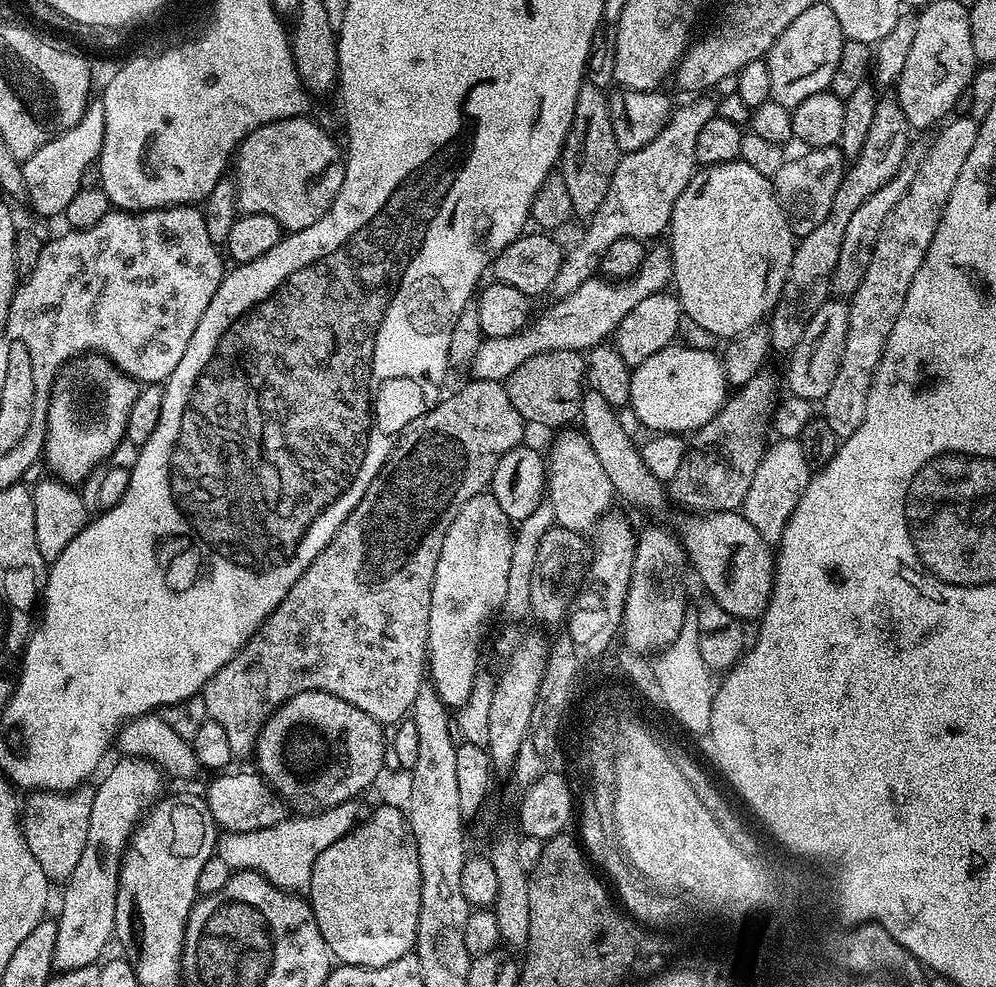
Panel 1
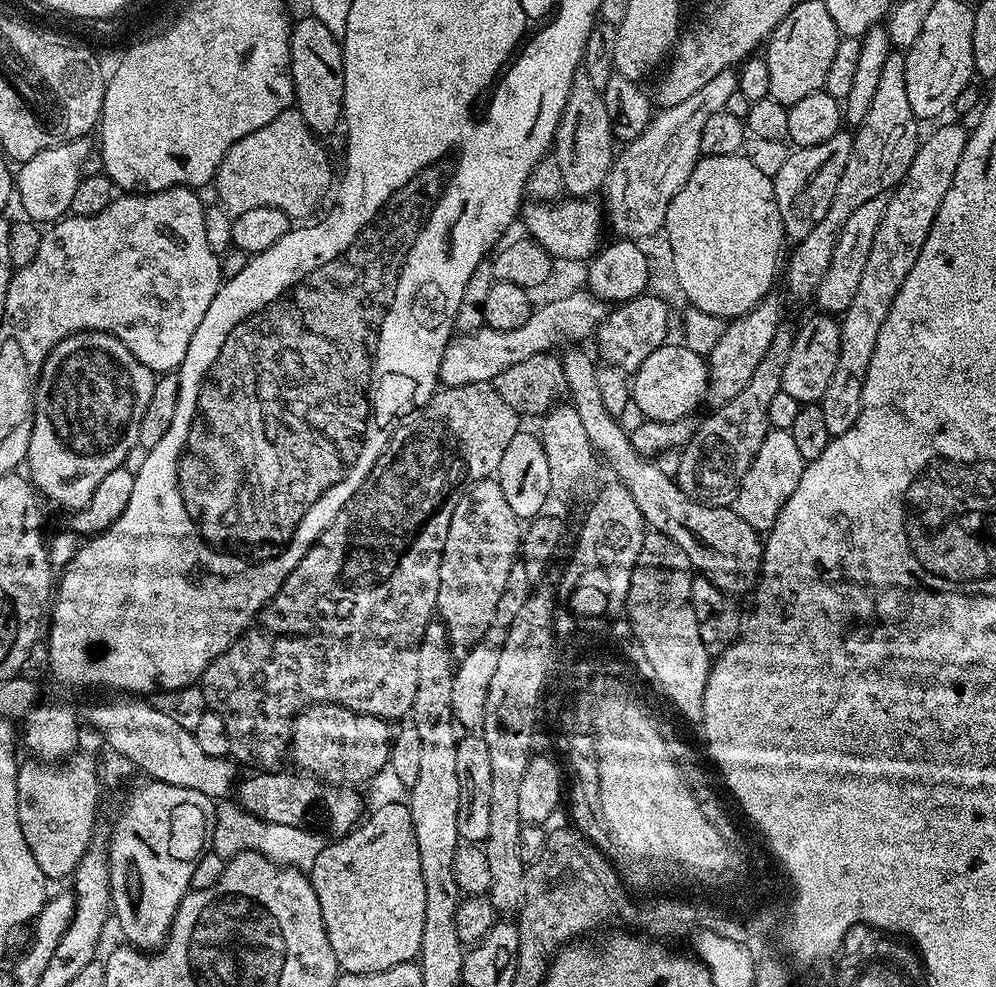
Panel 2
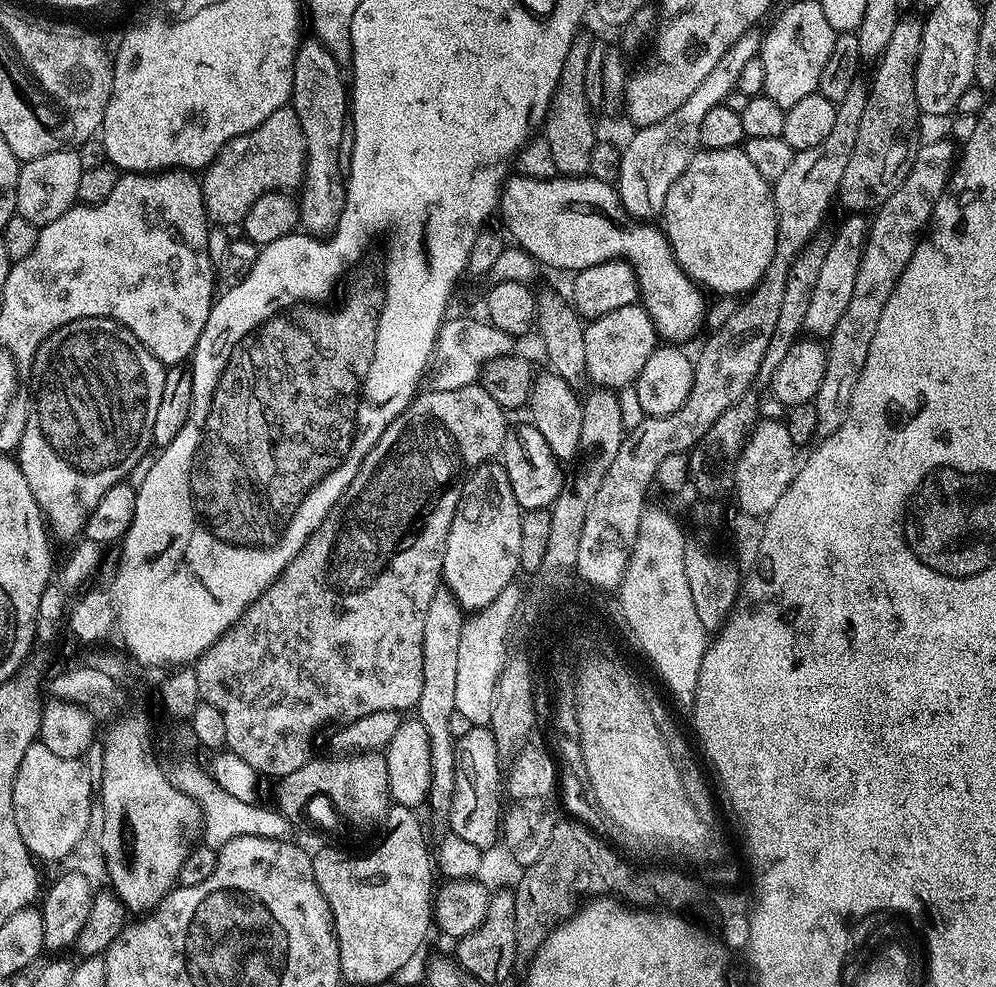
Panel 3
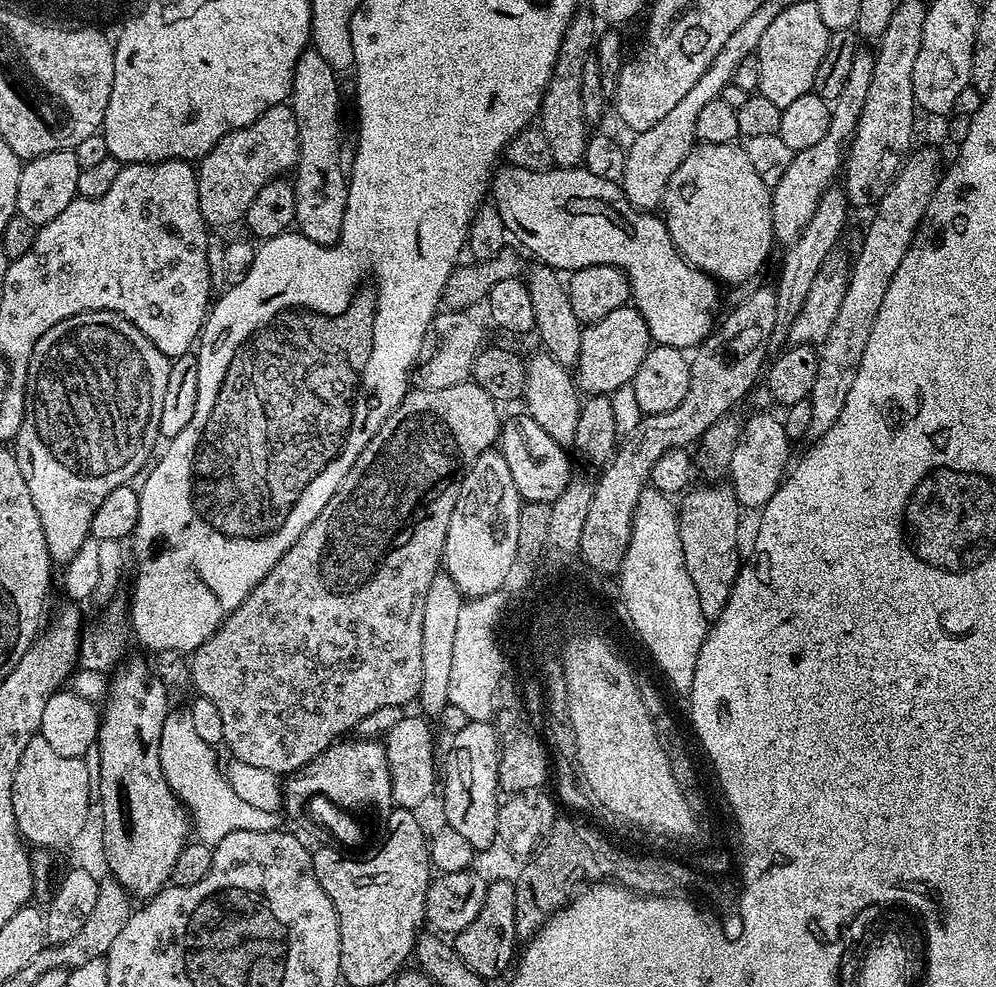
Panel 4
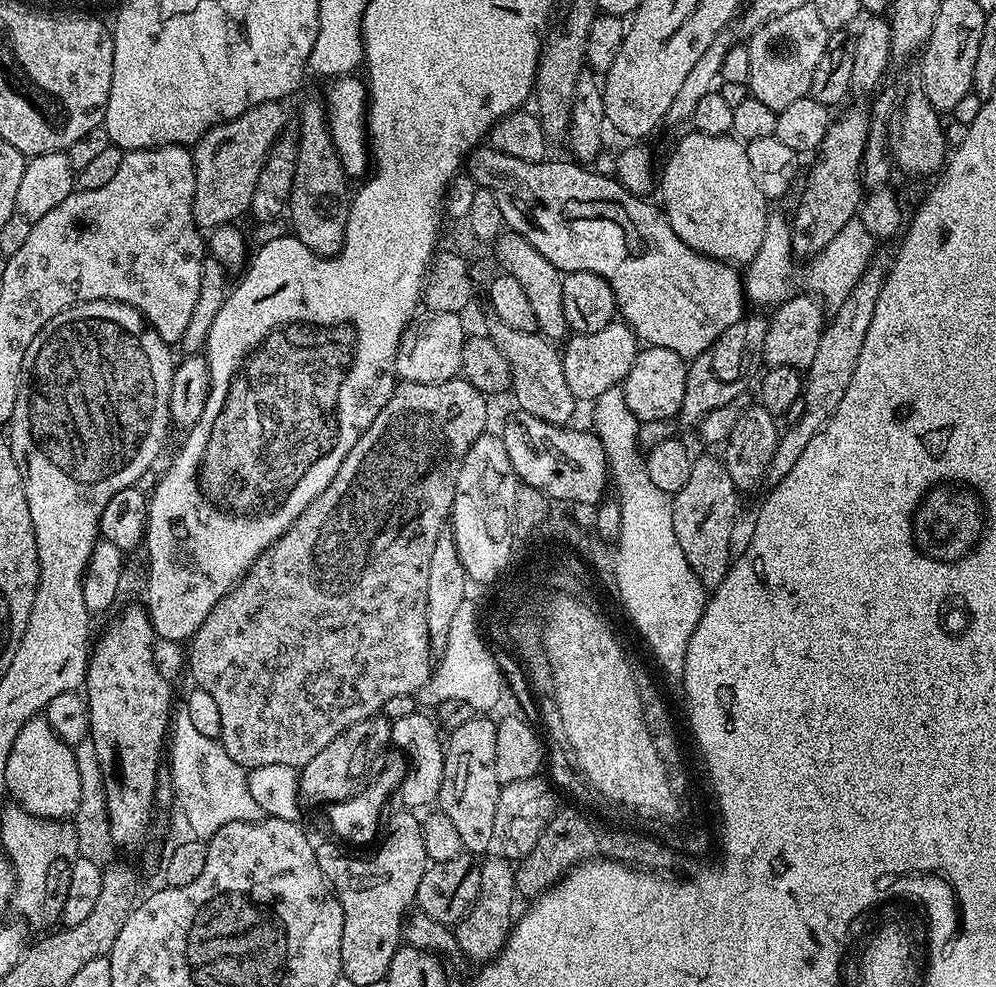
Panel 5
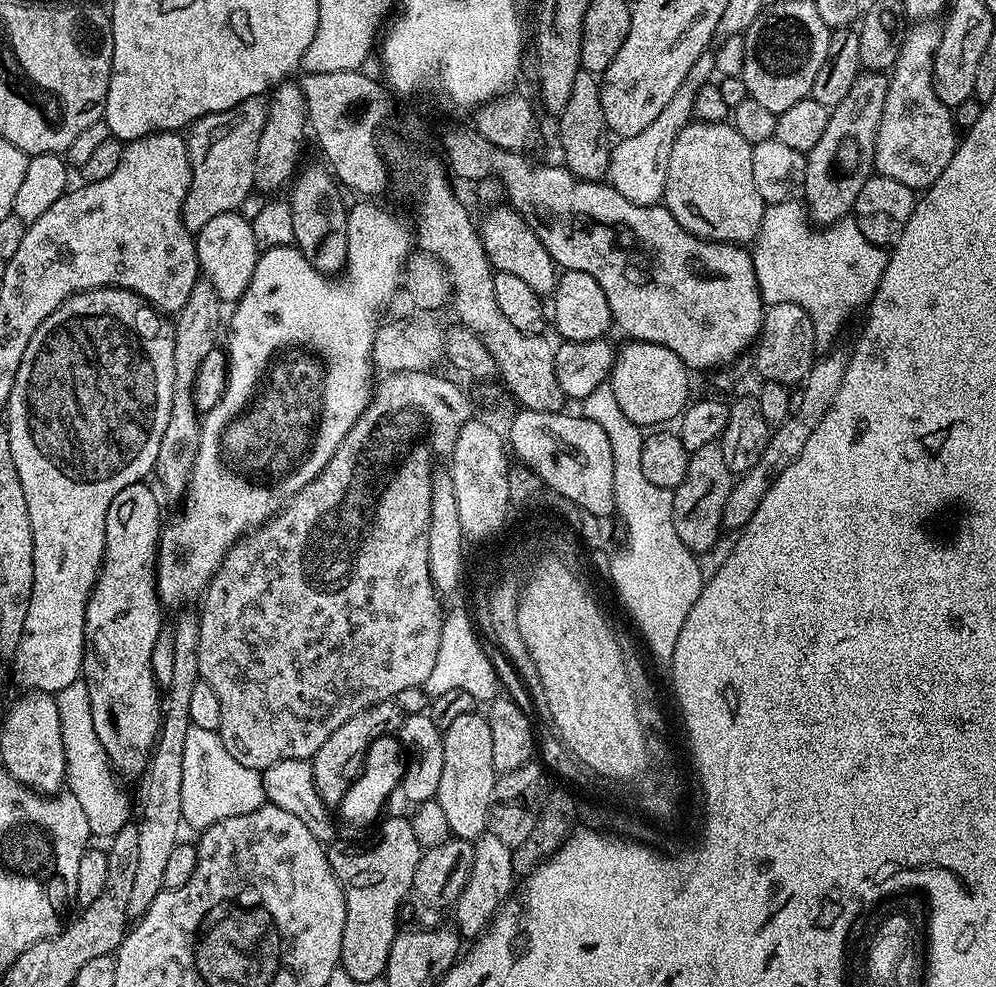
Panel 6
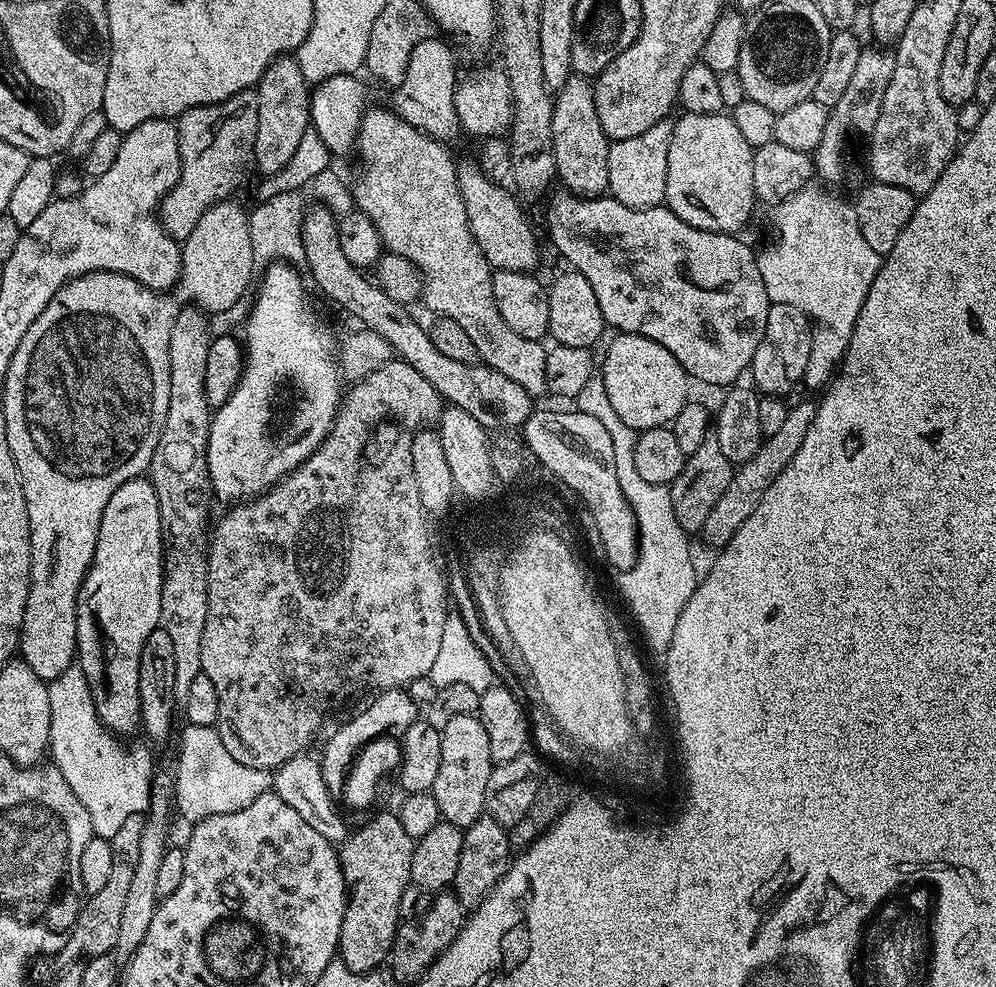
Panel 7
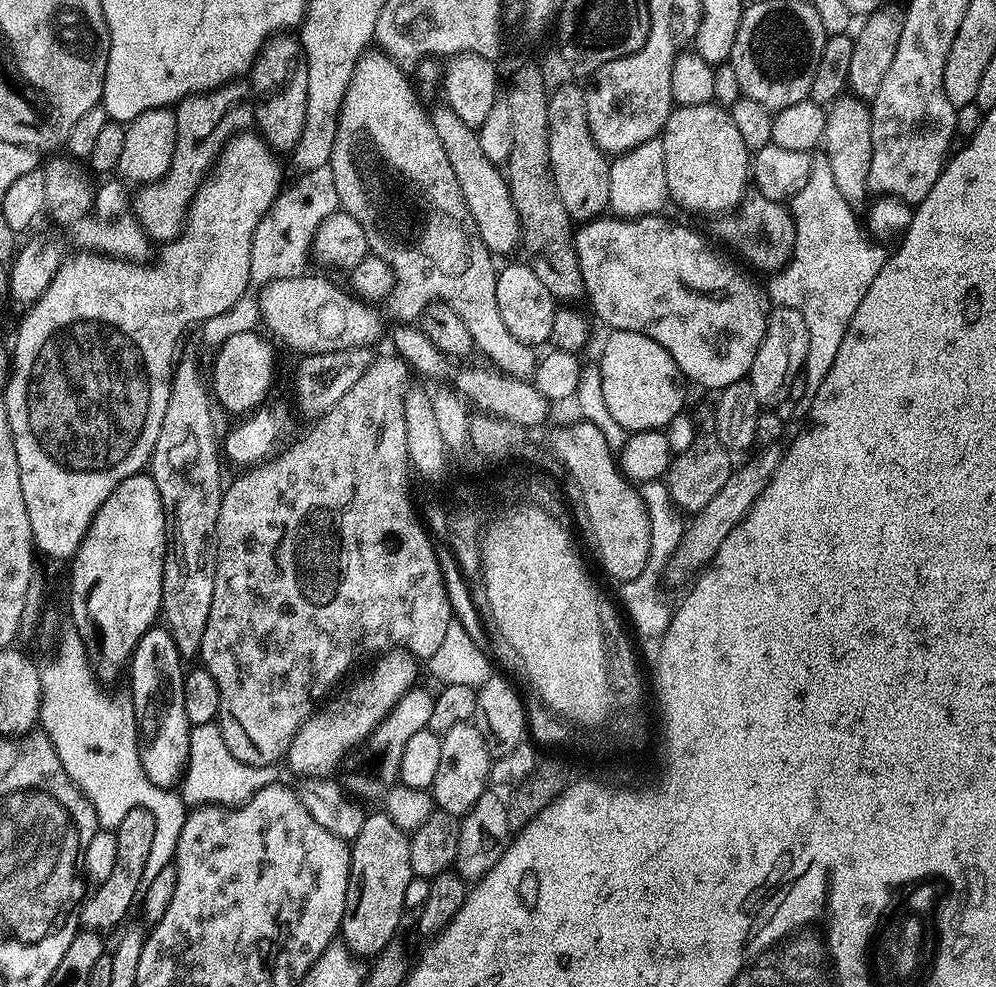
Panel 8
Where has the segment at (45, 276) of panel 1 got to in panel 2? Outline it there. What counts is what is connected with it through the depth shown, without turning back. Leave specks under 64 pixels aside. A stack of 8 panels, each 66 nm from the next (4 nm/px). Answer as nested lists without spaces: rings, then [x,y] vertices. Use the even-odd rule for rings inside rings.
[[[167,188],[161,192],[133,192],[120,194],[113,198],[104,210],[96,216],[75,216],[69,214],[53,223],[44,232],[42,246],[38,246],[38,254],[30,266],[22,266],[15,269],[10,278],[10,286],[6,290],[6,310],[3,315],[8,319],[8,328],[16,332],[14,343],[20,349],[22,358],[28,364],[41,366],[46,362],[48,351],[62,338],[66,338],[75,332],[111,332],[142,362],[151,372],[157,374],[172,374],[180,367],[180,363],[186,358],[186,350],[190,350],[190,338],[194,338],[194,330],[198,330],[202,318],[206,318],[206,310],[210,310],[210,302],[218,294],[222,283],[220,276],[221,257],[212,252],[206,242],[204,211],[205,202],[200,201],[201,193],[190,188]]]

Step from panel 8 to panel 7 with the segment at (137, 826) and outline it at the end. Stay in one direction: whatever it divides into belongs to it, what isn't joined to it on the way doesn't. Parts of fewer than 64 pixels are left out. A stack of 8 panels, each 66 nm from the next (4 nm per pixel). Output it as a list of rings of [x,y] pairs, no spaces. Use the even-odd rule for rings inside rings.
[[[145,813],[130,814],[130,818],[126,818],[126,823],[114,833],[114,838],[110,840],[110,874],[107,881],[102,885],[102,890],[98,890],[98,894],[88,896],[81,903],[76,924],[69,932],[64,947],[58,953],[59,959],[64,959],[64,962],[76,962],[81,958],[93,956],[106,956],[115,949],[126,893],[130,891],[130,882],[134,879],[134,870],[138,870],[138,849],[140,849],[142,843],[145,819]]]

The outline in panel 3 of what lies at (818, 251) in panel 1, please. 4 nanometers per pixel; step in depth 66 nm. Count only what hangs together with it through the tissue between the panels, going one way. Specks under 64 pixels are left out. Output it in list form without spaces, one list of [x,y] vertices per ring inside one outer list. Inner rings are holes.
[[[918,19],[901,20],[894,26],[894,34],[886,46],[886,50],[875,61],[876,73],[872,76],[872,85],[867,85],[866,110],[862,110],[862,122],[858,122],[858,139],[854,142],[854,151],[850,153],[850,162],[846,165],[846,171],[842,174],[842,182],[836,191],[838,204],[841,204],[848,214],[868,214],[879,208],[898,186],[910,174],[910,166],[916,157],[918,139],[916,140],[916,127],[922,121],[922,113],[916,95],[914,94],[914,74],[916,73],[916,62],[920,53],[920,39],[922,38],[922,24]]]

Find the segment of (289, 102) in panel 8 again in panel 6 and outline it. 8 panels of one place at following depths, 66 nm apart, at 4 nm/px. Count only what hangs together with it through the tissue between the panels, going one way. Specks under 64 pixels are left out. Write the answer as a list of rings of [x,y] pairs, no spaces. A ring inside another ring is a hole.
[[[285,82],[276,85],[268,100],[266,130],[262,130],[262,139],[258,142],[256,169],[254,170],[257,193],[276,192],[279,188],[289,187],[301,167],[300,151],[304,148],[304,132],[306,134],[308,131],[307,102],[299,83]]]

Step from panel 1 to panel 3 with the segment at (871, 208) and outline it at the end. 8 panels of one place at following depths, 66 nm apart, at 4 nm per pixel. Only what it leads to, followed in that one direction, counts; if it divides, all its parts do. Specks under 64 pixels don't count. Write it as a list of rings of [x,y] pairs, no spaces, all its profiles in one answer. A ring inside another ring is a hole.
[[[848,214],[843,217],[836,237],[824,249],[822,270],[818,270],[818,282],[814,286],[814,294],[810,294],[810,306],[806,309],[805,329],[818,338],[831,336],[834,326],[838,326],[838,318],[846,310],[850,298],[854,294],[854,281],[858,278],[858,266],[862,262],[864,247],[868,241],[869,217],[864,214]]]

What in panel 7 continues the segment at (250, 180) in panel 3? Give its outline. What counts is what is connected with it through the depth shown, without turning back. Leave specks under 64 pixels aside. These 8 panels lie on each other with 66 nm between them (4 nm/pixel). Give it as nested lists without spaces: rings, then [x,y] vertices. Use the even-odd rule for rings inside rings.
[[[255,91],[239,92],[217,104],[207,104],[186,110],[178,118],[180,129],[180,180],[169,190],[161,202],[158,215],[160,224],[168,235],[177,242],[182,242],[198,226],[202,214],[210,210],[210,206],[227,200],[232,191],[244,180],[244,171],[250,168],[254,156],[256,135],[258,134],[258,102]]]

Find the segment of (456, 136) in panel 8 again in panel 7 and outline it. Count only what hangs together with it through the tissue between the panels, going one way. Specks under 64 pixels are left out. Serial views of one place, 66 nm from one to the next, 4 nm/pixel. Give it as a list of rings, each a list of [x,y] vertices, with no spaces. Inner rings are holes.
[[[476,162],[461,163],[456,169],[456,181],[462,194],[462,202],[466,206],[470,230],[486,258],[489,269],[535,273],[536,263],[540,260],[536,232],[532,229],[523,206],[507,192],[509,189],[495,184]]]

